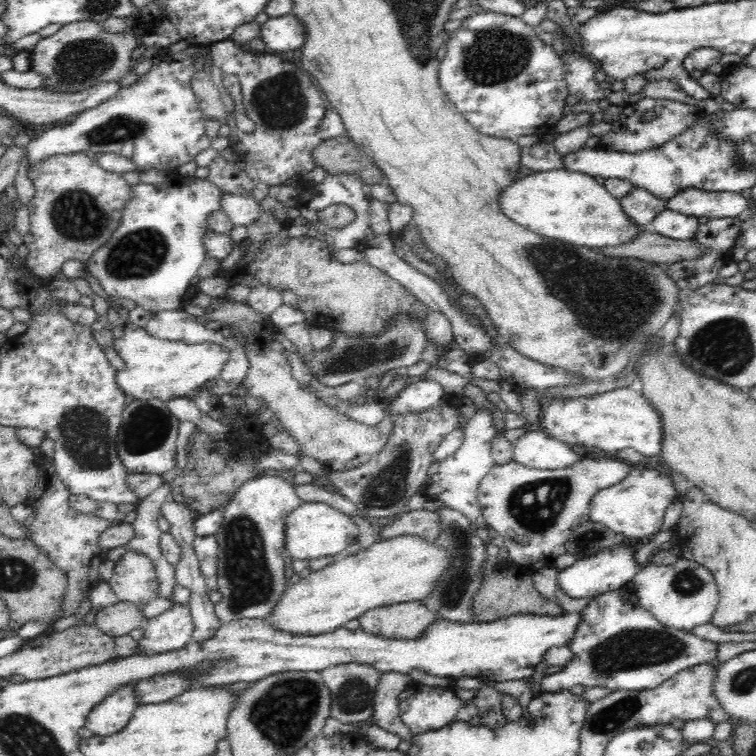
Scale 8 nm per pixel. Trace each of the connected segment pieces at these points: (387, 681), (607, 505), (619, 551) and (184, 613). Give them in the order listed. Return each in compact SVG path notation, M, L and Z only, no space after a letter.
M398 672L381 674L375 690L374 712L372 714L376 726L397 734L408 742L411 742L414 734L402 722L398 696L403 690L406 690L406 686L412 680L408 674Z
M635 466L628 476L610 488L598 491L591 499L586 510L592 522L608 526L612 532L624 534L628 538L651 538L655 536L664 523L666 508L677 500L674 483L666 470L654 470L643 466Z
M622 544L614 548L606 548L602 552L596 552L590 558L582 558L570 568L558 572L557 584L571 598L598 597L609 591L629 587L630 582L637 576L640 566L636 562L636 550L634 544Z
M173 604L160 616L146 620L137 648L157 655L184 648L193 640L194 625L190 606Z

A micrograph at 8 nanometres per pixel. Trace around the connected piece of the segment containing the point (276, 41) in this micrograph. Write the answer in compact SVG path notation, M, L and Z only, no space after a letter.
M292 14L268 18L260 25L260 38L272 52L299 50L305 44L306 27Z

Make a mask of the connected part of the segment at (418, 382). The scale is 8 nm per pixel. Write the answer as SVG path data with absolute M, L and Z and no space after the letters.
M423 377L412 379L391 402L387 414L394 417L407 412L428 410L436 406L444 394L444 388L436 381Z

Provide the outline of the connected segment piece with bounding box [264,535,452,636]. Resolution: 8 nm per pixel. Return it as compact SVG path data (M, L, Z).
M398 536L391 540L378 539L370 548L361 548L354 556L343 555L338 557L333 564L318 570L307 571L297 584L291 584L270 612L270 616L264 619L275 630L288 634L301 634L302 636L318 636L334 632L349 620L373 610L404 602L423 602L426 596L430 596L434 583L440 579L442 572L450 566L452 555L450 551L444 551L436 547L434 542L428 543L418 536Z

